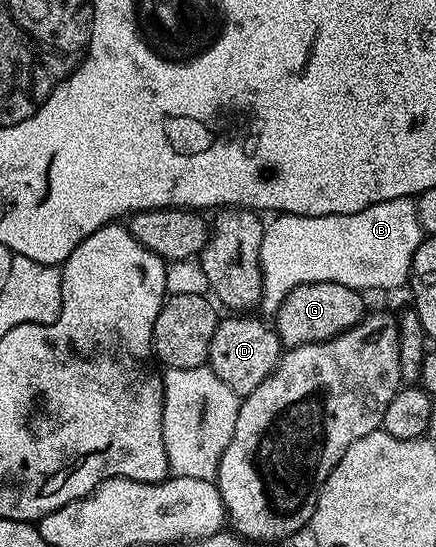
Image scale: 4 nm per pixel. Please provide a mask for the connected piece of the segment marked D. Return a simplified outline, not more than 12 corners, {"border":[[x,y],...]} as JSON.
{"border":[[224,317],[207,364],[246,396],[285,347],[268,323]]}

